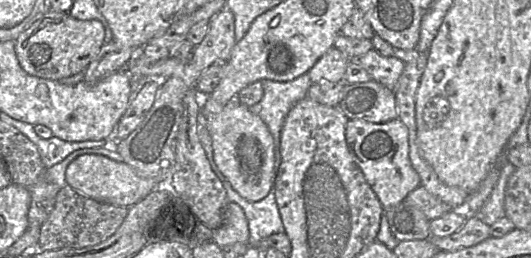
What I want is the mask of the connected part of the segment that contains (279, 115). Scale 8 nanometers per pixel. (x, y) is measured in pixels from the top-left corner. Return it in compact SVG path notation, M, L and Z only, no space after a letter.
M308 74L286 82L264 79L262 99L255 105L247 106L263 120L273 136L276 174L281 163L280 134L284 121L292 107L307 96L311 84Z

